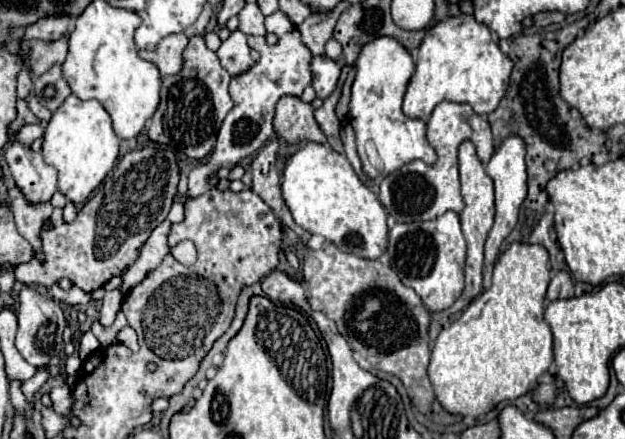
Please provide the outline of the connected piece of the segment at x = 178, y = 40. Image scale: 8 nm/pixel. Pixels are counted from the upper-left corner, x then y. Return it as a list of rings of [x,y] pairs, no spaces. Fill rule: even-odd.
[[[170,34],[162,38],[154,50],[140,50],[138,54],[144,60],[150,60],[158,66],[162,76],[170,76],[180,72],[182,68],[182,50],[186,48],[188,38],[186,34]]]

